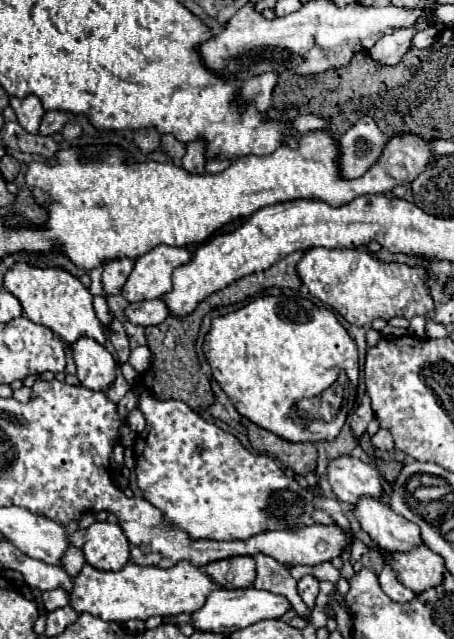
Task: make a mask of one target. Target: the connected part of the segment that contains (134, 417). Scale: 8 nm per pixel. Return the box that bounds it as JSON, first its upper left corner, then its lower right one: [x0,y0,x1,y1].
[127,410,145,432]

